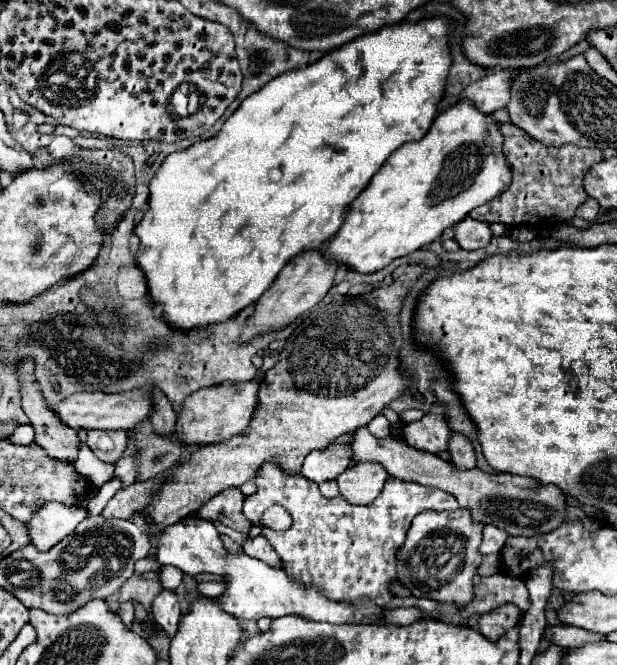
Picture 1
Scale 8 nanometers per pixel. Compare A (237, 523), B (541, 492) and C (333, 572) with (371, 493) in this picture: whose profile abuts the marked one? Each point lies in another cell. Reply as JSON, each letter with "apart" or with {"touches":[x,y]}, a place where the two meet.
{"A":"apart","B":{"touches":[376,463]},"C":{"touches":[364,504]}}

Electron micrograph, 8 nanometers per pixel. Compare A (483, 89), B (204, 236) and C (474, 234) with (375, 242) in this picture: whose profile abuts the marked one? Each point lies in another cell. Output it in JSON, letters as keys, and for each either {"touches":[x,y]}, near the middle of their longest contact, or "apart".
{"A":{"touches":[474,107]},"B":{"touches":[372,178]},"C":{"touches":[460,221]}}

